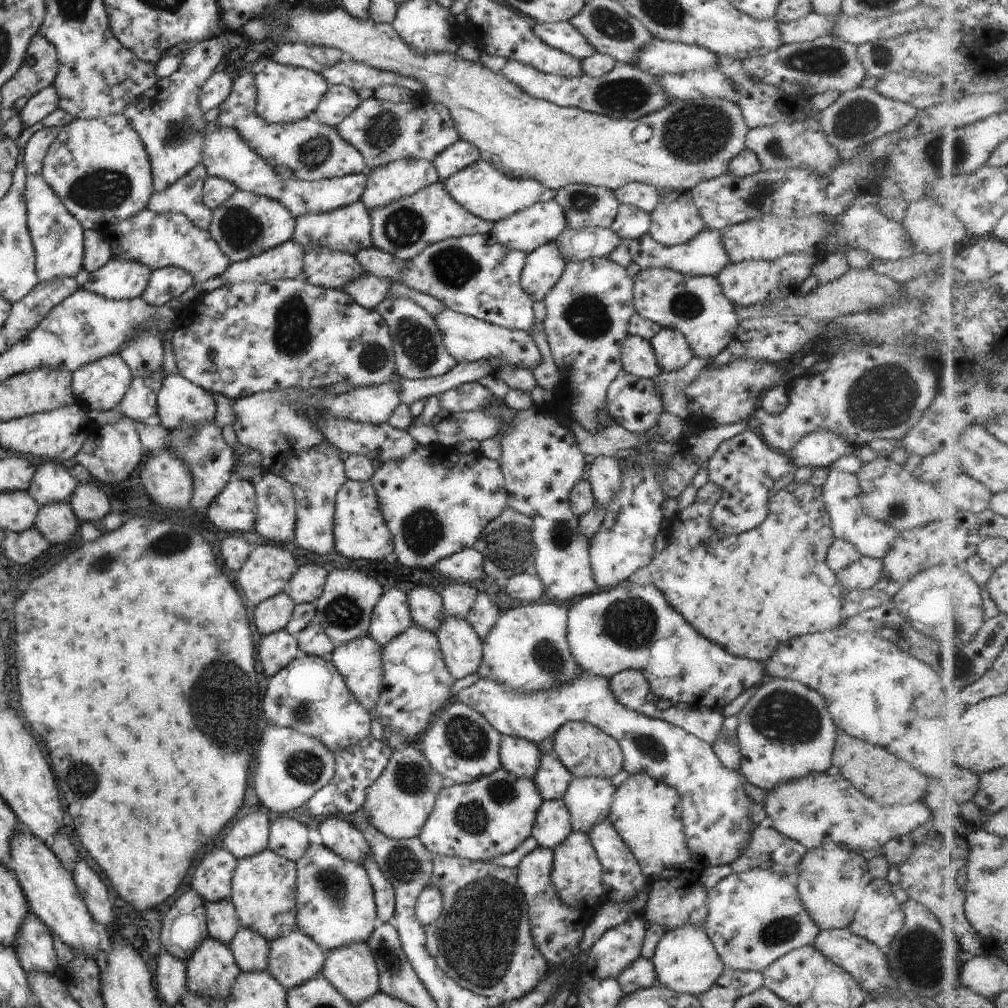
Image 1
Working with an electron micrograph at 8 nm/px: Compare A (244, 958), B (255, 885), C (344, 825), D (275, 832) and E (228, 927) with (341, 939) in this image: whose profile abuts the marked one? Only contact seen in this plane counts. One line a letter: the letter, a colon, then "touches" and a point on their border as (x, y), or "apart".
A: apart
B: touches (294, 894)
C: touches (340, 855)
D: touches (303, 853)
E: apart

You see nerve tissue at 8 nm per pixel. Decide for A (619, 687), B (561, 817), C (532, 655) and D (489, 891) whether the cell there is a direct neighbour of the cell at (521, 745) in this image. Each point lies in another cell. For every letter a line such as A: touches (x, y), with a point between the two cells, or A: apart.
A: apart
B: apart
C: apart
D: apart

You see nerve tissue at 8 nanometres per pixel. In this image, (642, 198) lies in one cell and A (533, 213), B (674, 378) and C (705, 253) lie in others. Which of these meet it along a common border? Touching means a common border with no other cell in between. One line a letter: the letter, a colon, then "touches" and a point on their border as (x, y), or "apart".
A: apart
B: apart
C: apart

